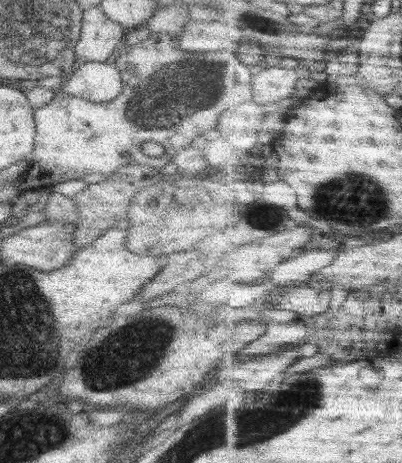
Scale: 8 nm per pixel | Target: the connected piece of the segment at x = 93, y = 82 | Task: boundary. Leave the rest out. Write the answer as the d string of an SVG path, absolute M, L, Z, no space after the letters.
M79 62L60 90L89 102L109 102L122 91L122 76L113 62Z

